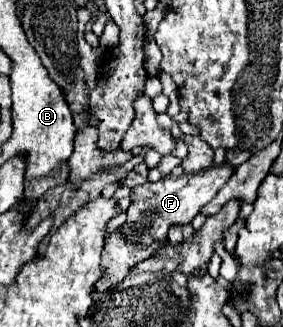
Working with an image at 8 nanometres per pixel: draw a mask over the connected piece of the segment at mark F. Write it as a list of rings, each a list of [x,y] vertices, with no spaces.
[[[229,164],[211,166],[199,174],[183,174],[179,178],[165,176],[157,182],[145,182],[131,190],[131,206],[127,210],[127,220],[121,226],[125,242],[135,244],[137,248],[153,248],[153,256],[161,254],[167,246],[167,232],[175,224],[189,224],[199,210],[215,198],[219,188],[231,178],[233,168]]]

